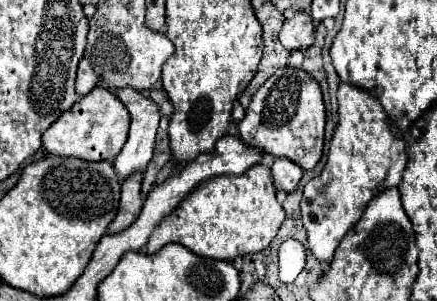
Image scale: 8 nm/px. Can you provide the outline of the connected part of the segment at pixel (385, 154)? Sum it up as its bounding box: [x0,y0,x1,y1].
[301,83,407,267]

